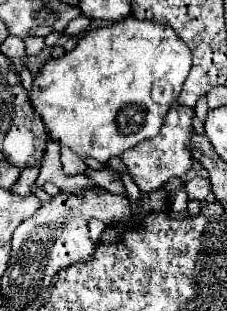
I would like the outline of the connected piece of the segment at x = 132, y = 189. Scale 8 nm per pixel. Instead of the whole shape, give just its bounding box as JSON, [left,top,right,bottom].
[119,173,141,203]

